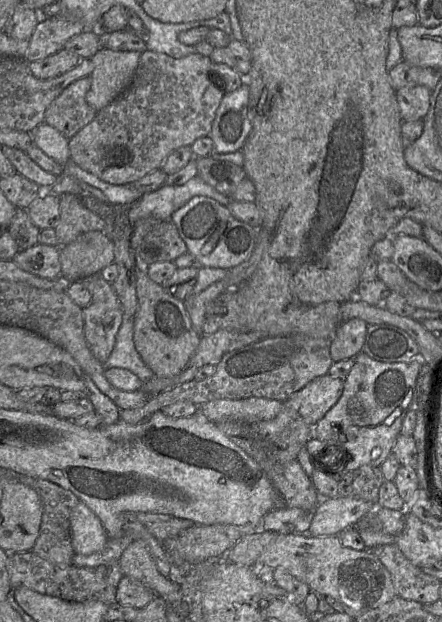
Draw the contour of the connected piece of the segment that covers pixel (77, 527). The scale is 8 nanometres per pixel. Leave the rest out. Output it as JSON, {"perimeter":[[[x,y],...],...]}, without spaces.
{"perimeter":[[[81,501],[70,513],[71,543],[76,554],[101,552],[108,536],[100,519]]]}

